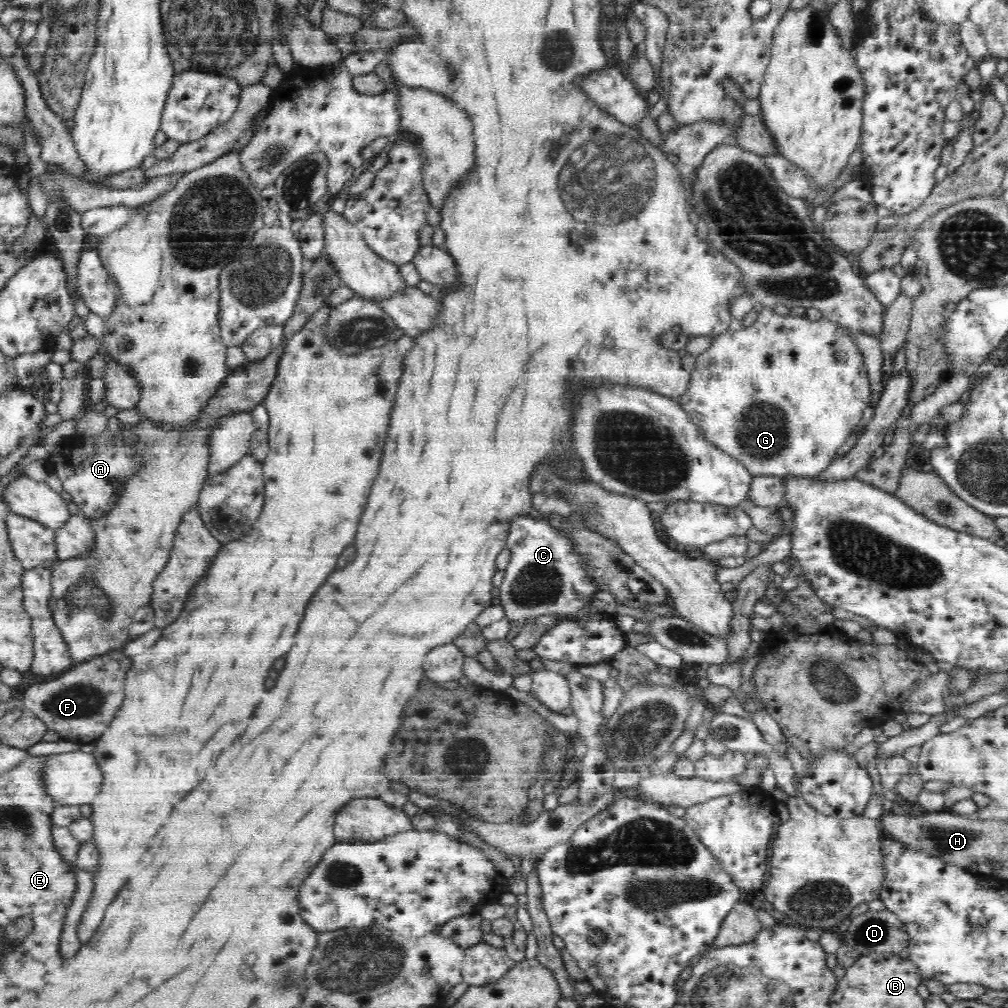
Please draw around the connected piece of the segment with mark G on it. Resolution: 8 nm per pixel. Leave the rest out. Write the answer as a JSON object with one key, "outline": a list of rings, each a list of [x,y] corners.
{"outline":[[[763,306],[757,317],[758,319],[752,326],[743,326],[739,330],[726,331],[724,334],[712,338],[710,348],[704,354],[696,357],[695,368],[690,373],[688,388],[678,397],[678,401],[684,412],[692,419],[692,422],[703,432],[705,439],[718,450],[724,451],[730,458],[742,464],[753,477],[771,476],[784,480],[794,477],[816,479],[826,467],[833,463],[838,450],[848,440],[853,428],[860,422],[862,412],[869,406],[869,374],[861,348],[848,329],[842,328],[825,318],[812,321],[806,315],[792,316],[790,313],[778,315],[770,306]]]}

